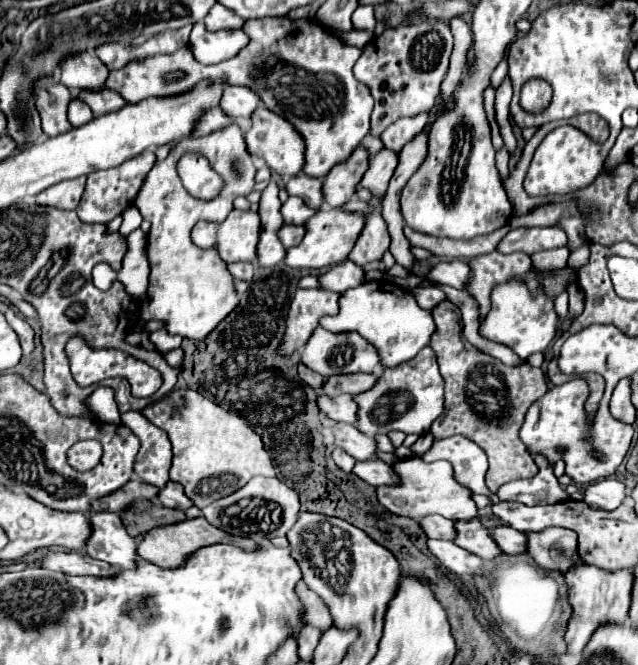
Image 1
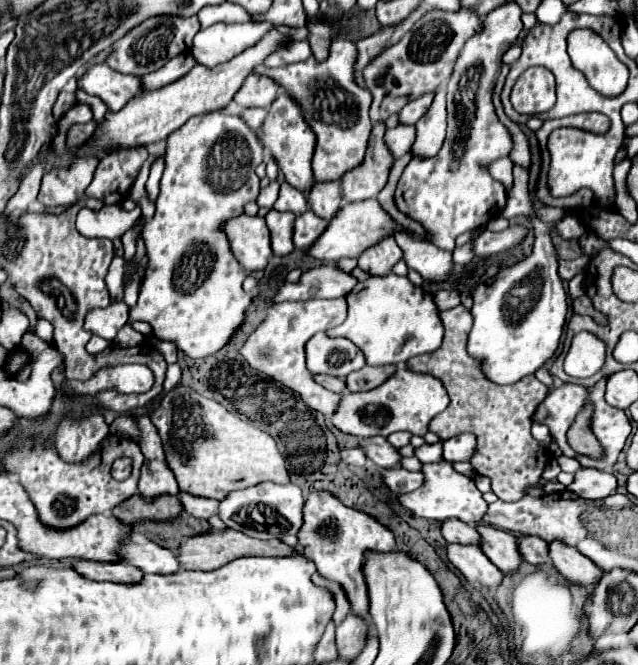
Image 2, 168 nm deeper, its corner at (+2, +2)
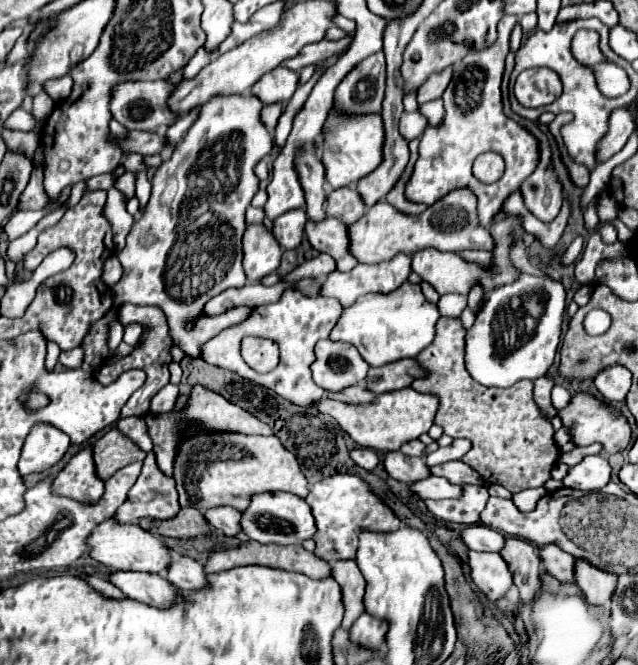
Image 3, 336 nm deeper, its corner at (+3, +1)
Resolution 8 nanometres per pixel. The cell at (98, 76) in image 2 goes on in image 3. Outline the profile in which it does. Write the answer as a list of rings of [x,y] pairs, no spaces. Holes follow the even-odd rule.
[[[168,80],[122,82],[122,86],[114,88],[114,98],[110,102],[112,116],[128,130],[156,130],[160,126],[172,126],[178,120],[178,114],[174,114],[174,110],[170,110],[168,106],[168,98],[172,90],[174,90],[174,84]]]

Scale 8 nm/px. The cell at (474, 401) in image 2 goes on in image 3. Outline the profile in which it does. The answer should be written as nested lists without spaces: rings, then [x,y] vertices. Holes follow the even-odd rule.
[[[440,318],[434,342],[418,354],[418,362],[430,374],[414,380],[412,388],[438,398],[436,424],[444,428],[444,434],[472,442],[472,450],[462,460],[478,470],[486,482],[502,484],[512,494],[542,486],[550,478],[560,452],[548,416],[532,398],[532,380],[520,380],[506,390],[486,388],[474,382],[464,366],[464,336],[466,330],[460,320]]]

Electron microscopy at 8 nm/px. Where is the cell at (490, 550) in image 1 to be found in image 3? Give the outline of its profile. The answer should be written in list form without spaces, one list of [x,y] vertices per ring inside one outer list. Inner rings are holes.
[[[506,538],[506,546],[500,552],[506,558],[510,572],[514,574],[514,584],[520,590],[520,602],[532,604],[534,596],[540,592],[540,576],[544,572],[538,548],[520,538]]]

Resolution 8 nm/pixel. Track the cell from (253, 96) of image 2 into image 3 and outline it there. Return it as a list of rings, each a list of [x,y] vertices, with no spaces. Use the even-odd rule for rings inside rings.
[[[278,66],[278,70],[264,74],[252,86],[252,94],[258,94],[258,98],[262,98],[264,104],[282,102],[287,106],[296,88],[298,88],[298,74],[286,66]]]

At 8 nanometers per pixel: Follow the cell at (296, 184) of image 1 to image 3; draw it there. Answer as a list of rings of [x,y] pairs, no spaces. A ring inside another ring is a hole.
[[[344,186],[342,190],[330,192],[326,204],[326,214],[346,224],[358,222],[366,212],[366,204],[354,186]]]

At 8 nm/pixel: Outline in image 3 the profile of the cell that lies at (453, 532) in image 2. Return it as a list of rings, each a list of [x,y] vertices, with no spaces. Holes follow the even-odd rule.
[[[484,524],[468,526],[462,532],[462,540],[470,550],[478,550],[478,552],[500,552],[506,542],[506,538],[500,532],[494,532]]]

